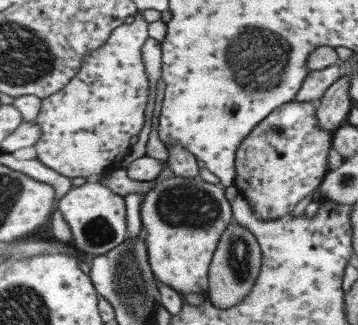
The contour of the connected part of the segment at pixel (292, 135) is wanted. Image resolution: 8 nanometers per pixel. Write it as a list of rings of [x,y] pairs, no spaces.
[[[297,98],[283,104],[264,120],[255,125],[246,137],[237,153],[235,187],[246,196],[256,218],[272,221],[294,212],[296,204],[307,195],[311,195],[321,184],[327,173],[328,151],[331,148],[331,136],[334,130],[323,130],[314,119],[314,107],[308,102],[299,102]]]

